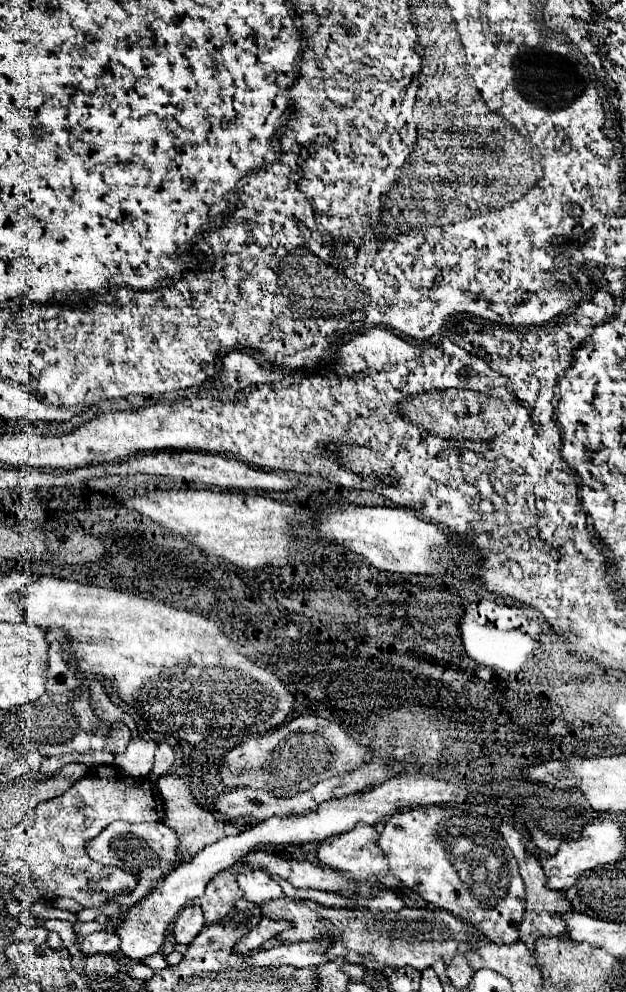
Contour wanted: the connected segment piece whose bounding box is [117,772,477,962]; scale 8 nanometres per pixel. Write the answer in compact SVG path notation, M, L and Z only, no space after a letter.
M401 774L395 776L371 790L365 792L357 792L357 794L349 794L343 798L333 798L327 800L323 804L319 804L315 810L309 810L305 814L291 814L291 816L271 816L251 828L247 828L245 832L237 834L237 836L227 836L211 846L205 846L203 850L199 850L189 862L179 864L167 878L163 878L163 882L151 890L139 904L135 904L133 908L129 908L129 912L123 916L121 926L117 928L117 934L121 938L121 952L135 960L135 962L145 962L145 958L153 956L155 952L159 952L159 948L163 946L165 940L165 930L169 926L169 922L175 918L175 914L179 910L183 910L183 906L189 900L201 898L205 892L207 882L221 870L231 868L233 864L237 864L239 860L243 860L249 852L253 852L255 848L263 846L281 846L281 844L307 844L307 842L321 842L325 838L337 836L341 832L351 830L357 822L365 822L365 824L379 824L385 816L389 816L391 812L397 810L409 810L409 808L417 808L417 806L441 806L441 804L449 804L449 802L465 802L467 798L475 796L477 792L471 792L469 786L461 784L461 782L445 782L439 780L431 774Z

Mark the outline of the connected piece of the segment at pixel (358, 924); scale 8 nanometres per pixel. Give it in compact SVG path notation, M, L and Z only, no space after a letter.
M279 898L275 902L261 906L263 916L269 918L291 918L295 926L287 930L287 934L279 934L281 940L287 942L303 942L307 938L315 938L319 930L331 930L339 942L327 954L329 960L343 958L343 960L359 960L361 954L369 954L371 960L363 960L371 970L383 970L387 966L403 968L413 966L417 970L425 970L431 964L451 958L455 954L457 942L467 938L465 924L445 910L427 910L427 908L409 908L405 906L401 912L389 914L369 914L367 910L345 910L345 908L325 908L311 900L293 900L293 898Z

